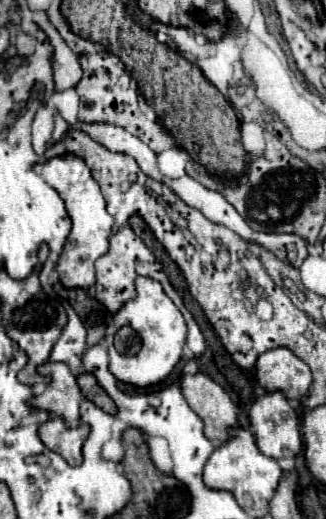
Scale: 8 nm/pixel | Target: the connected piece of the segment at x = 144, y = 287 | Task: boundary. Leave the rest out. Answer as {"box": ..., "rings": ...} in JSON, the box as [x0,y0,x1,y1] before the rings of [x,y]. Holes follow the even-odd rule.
{"box":[105,276,187,388],"rings":[[[139,276],[135,280],[135,290],[137,290],[137,296],[131,298],[129,302],[125,302],[125,306],[113,316],[113,324],[107,328],[105,342],[109,348],[109,370],[111,370],[111,374],[125,384],[145,388],[145,386],[151,386],[151,384],[165,380],[171,374],[171,370],[175,368],[175,364],[181,358],[181,350],[185,346],[187,326],[185,326],[181,312],[167,298],[167,294],[163,292],[163,288],[157,280]],[[123,326],[131,326],[141,336],[143,346],[135,356],[123,356],[113,346],[113,336]]]}

